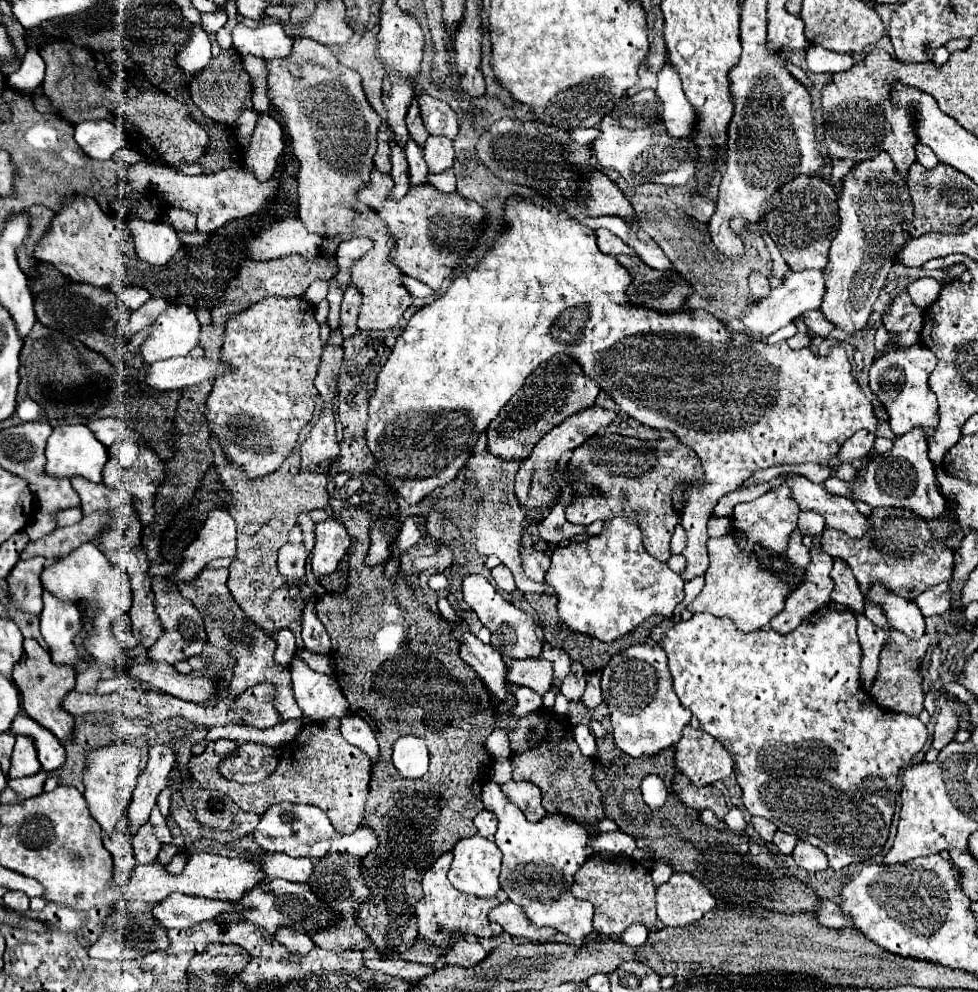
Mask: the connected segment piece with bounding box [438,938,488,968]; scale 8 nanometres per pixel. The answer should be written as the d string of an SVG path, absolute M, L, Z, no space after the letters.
M460 938L458 942L454 942L446 954L440 954L438 962L442 964L456 964L456 966L474 966L476 962L486 958L486 950L478 944L478 942L468 942L464 938Z

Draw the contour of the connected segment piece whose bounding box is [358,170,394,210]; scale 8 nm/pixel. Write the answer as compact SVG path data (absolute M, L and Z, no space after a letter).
M374 170L372 174L372 182L370 186L366 186L366 190L362 190L362 194L358 194L358 200L374 206L374 210L378 210L382 206L382 202L388 198L388 194L394 188L394 180L390 174L382 174L380 170Z

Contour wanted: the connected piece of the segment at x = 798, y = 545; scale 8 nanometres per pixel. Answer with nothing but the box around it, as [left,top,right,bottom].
[786,528,810,568]

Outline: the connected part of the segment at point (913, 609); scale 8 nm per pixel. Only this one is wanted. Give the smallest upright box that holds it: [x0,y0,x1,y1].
[870,584,926,640]

